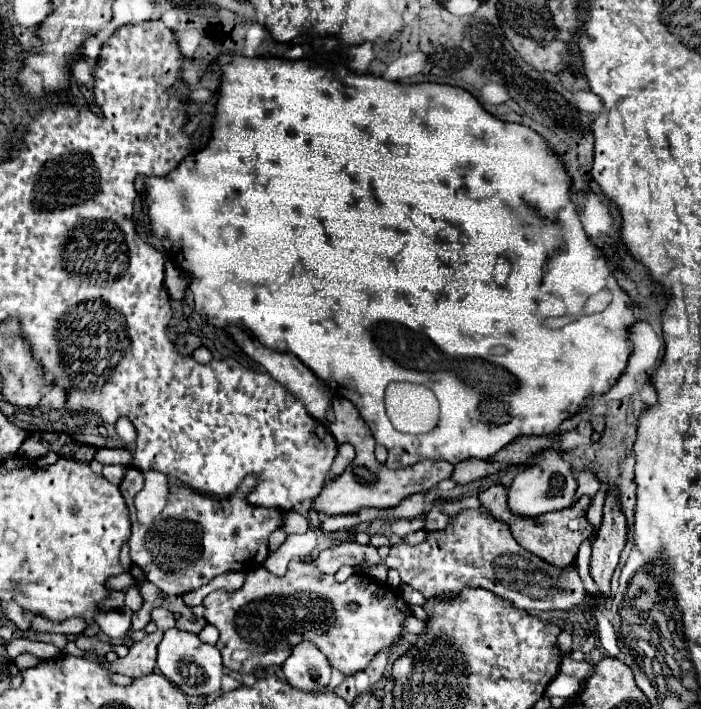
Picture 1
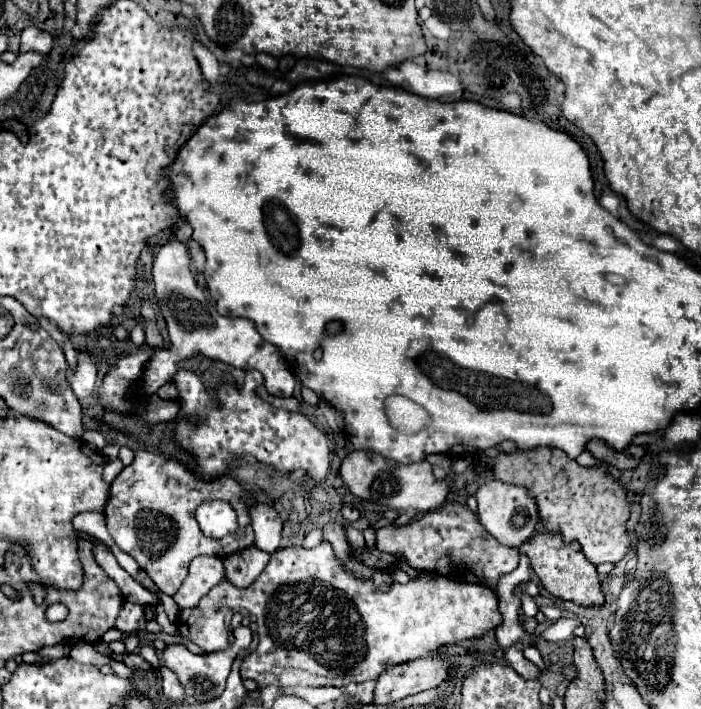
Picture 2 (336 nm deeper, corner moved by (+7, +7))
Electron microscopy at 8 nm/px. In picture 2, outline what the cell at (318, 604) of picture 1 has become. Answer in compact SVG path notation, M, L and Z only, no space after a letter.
M329 542L305 550L301 546L283 548L271 554L269 564L259 578L247 588L235 588L227 580L209 590L195 608L181 610L175 622L177 632L201 646L207 652L229 648L229 632L223 622L225 608L245 608L257 624L259 644L253 654L241 662L241 676L265 686L345 686L351 682L365 682L377 678L385 668L403 664L415 658L425 658L443 644L455 644L469 638L479 638L489 630L503 624L503 616L497 608L497 596L491 588L481 584L453 582L445 578L429 578L421 572L417 580L409 584L391 584L389 592L381 592L373 580L357 580L345 572L335 558Z

